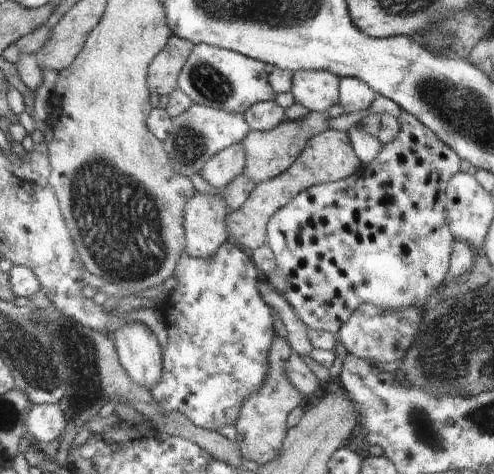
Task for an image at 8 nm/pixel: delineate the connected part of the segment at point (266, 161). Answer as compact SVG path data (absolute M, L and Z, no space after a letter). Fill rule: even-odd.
M310 112L303 120L285 120L280 122L279 126L276 126L273 130L249 130L247 136L242 140L245 156L247 156L243 173L247 178L251 178L251 182L255 182L255 184L281 174L297 160L297 157L312 136L329 128L331 118L327 114Z

